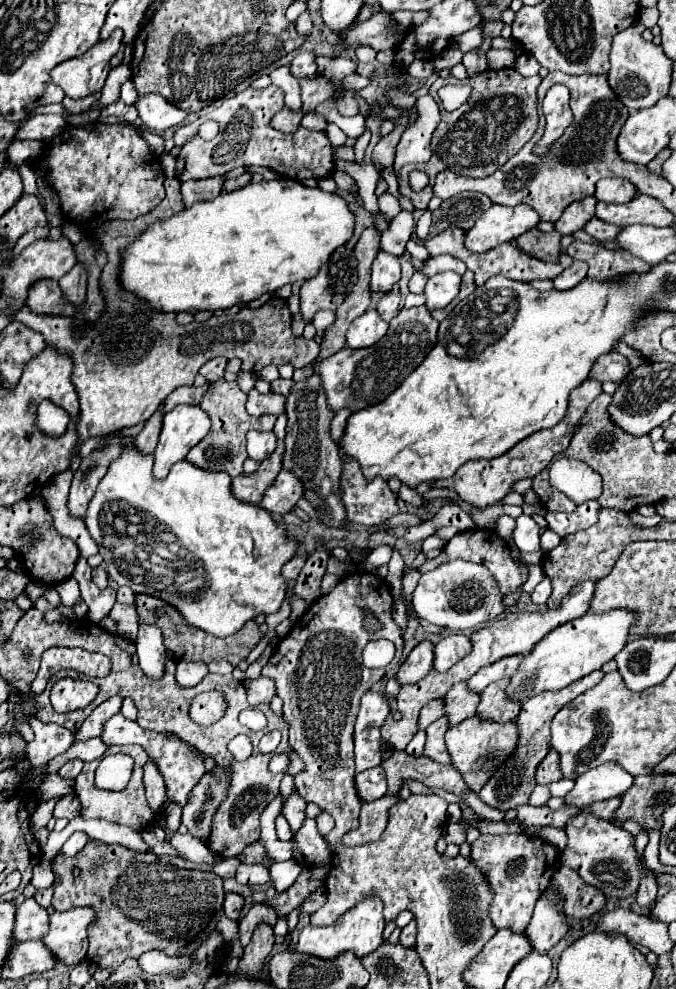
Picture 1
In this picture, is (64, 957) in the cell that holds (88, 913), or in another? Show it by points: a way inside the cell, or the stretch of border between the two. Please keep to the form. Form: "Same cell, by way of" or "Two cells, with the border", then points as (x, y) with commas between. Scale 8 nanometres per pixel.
Same cell, by way of (68, 935)

